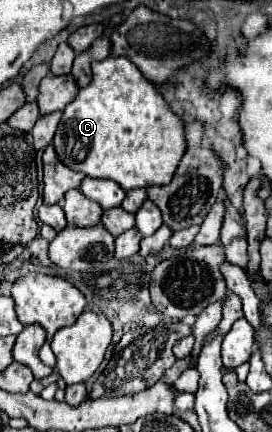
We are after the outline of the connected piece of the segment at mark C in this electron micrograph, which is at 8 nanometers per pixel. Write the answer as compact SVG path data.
M107 57L93 63L93 79L79 95L63 109L53 147L63 165L85 173L87 177L101 177L117 181L125 191L137 187L163 185L171 181L179 155L183 155L183 123L163 101L155 85L143 79L141 71L127 57Z

